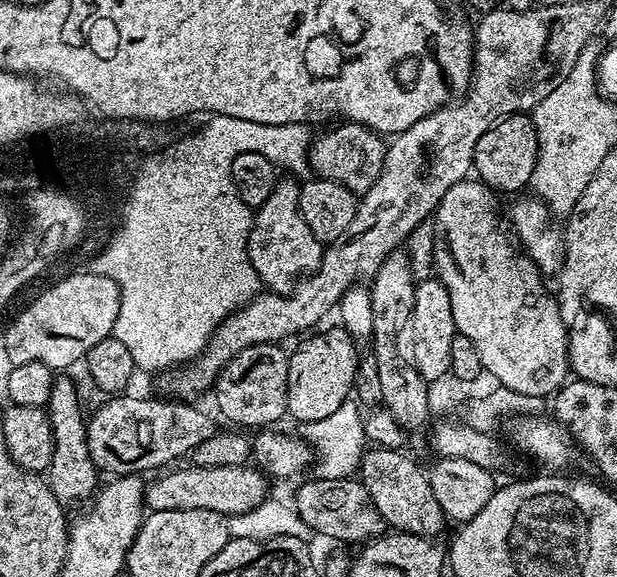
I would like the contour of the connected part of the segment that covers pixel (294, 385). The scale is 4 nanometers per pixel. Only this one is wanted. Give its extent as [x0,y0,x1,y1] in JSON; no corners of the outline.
[287,328,358,423]

